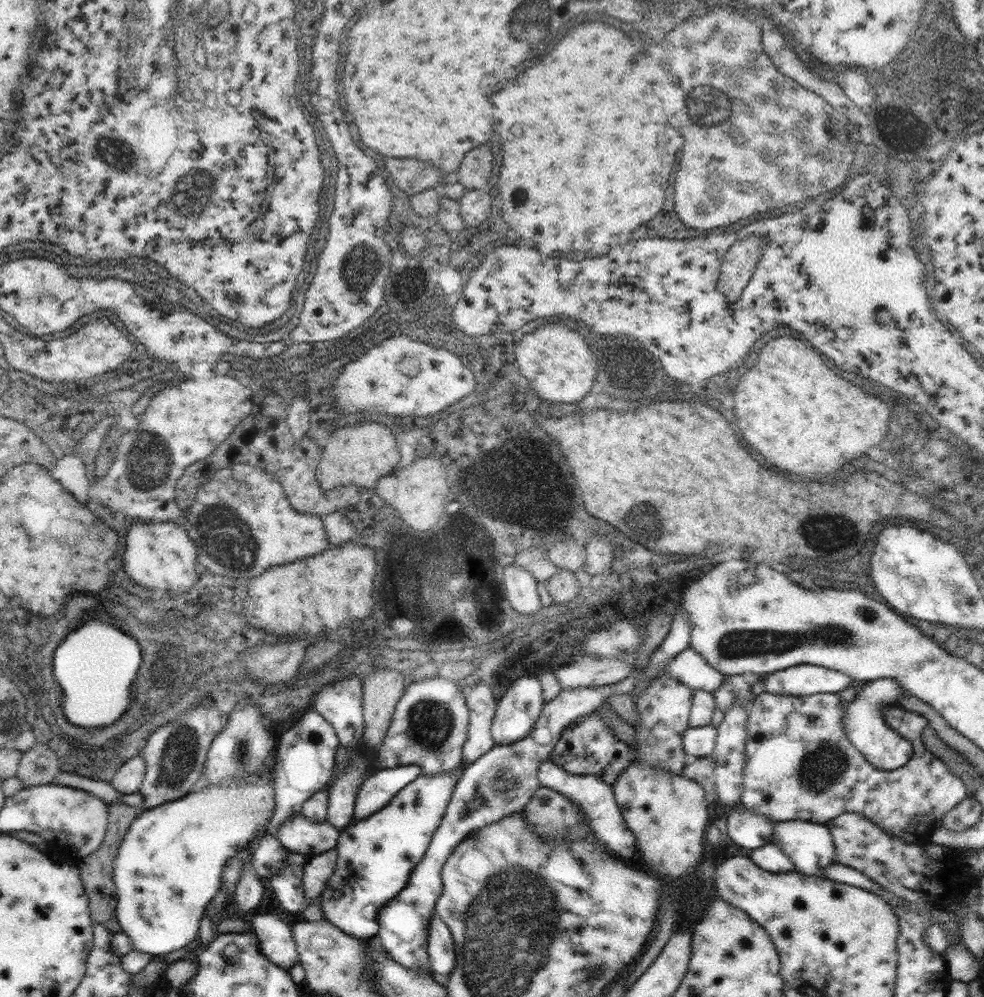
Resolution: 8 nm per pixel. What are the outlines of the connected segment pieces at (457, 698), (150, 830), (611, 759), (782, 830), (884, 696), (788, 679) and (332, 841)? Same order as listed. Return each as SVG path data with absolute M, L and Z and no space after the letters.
M431 678L431 680L409 684L395 706L389 730L387 730L377 754L373 756L371 764L377 770L415 766L421 770L421 776L455 774L457 770L461 770L461 764L463 764L461 762L461 746L465 744L465 738L467 738L467 726L469 726L469 710L465 704L465 692L457 690L455 682L449 682L443 678Z
M265 766L251 770L241 778L223 778L217 784L199 782L183 798L165 802L151 810L139 812L119 846L113 862L113 882L117 888L117 922L131 938L133 950L149 954L167 954L189 946L199 936L199 922L205 904L221 888L221 872L231 856L245 852L249 844L267 834L267 824L275 810L275 776Z
M595 710L585 718L579 718L579 722L571 722L559 736L553 752L549 754L549 760L561 770L565 770L567 774L595 776L607 784L613 784L615 778L631 764L633 758L635 758L635 752L617 738L613 724L599 710Z
M803 820L777 822L771 844L779 846L793 862L795 872L819 876L821 870L835 862L835 846L829 828Z
M875 680L869 682L861 688L859 698L855 698L849 706L847 706L847 718L845 718L845 734L849 738L849 742L853 744L853 748L857 748L861 752L861 756L865 756L865 760L869 764L873 764L879 770L895 770L901 768L903 764L909 762L911 758L911 744L907 740L901 738L899 732L891 730L885 720L883 720L883 708L893 706L893 700L899 698L899 686L893 680Z
M793 666L765 676L765 692L775 696L811 696L811 694L839 694L849 688L853 680L841 670L825 666Z
M301 812L293 818L287 818L275 838L295 854L303 854L307 858L315 858L337 846L341 832L337 832L329 822L311 824Z

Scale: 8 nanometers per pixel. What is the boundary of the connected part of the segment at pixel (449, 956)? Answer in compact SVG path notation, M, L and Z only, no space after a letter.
M433 912L427 930L427 962L435 978L445 978L453 970L453 936L447 924Z

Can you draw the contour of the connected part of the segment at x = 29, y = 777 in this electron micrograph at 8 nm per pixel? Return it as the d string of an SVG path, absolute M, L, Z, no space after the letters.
M35 744L21 756L15 778L23 784L23 788L45 786L51 784L57 774L57 768L59 764L55 754L45 744Z

